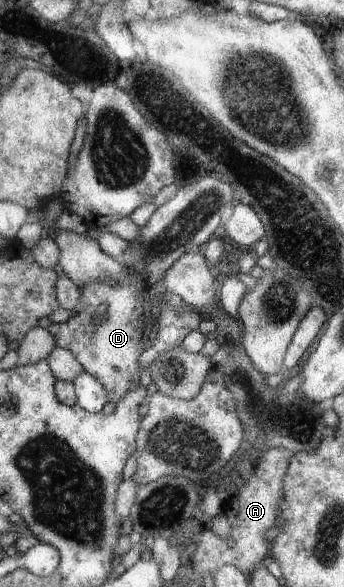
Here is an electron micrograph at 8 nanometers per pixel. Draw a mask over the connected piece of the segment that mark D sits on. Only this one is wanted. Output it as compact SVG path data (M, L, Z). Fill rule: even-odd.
M138 272L132 273L132 280L124 284L106 284L92 282L81 290L82 298L72 319L60 324L57 334L57 346L72 351L85 371L98 378L106 388L108 402L117 404L128 396L128 392L136 390L140 382L140 358L148 341L149 334L144 329L144 305L142 286L147 285ZM106 304L104 317L98 326L93 326L98 308Z

